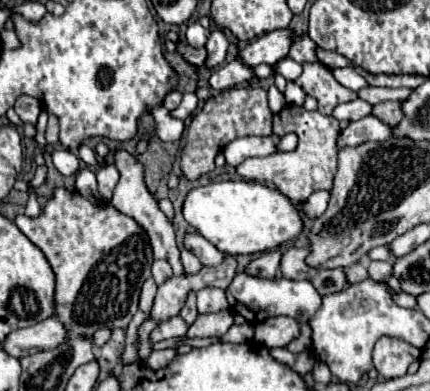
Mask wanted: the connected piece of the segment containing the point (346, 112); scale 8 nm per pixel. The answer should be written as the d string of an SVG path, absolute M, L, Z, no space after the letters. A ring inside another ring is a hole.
M356 98L354 102L346 102L334 108L334 118L338 120L358 120L370 114L372 106L368 106L366 101Z

